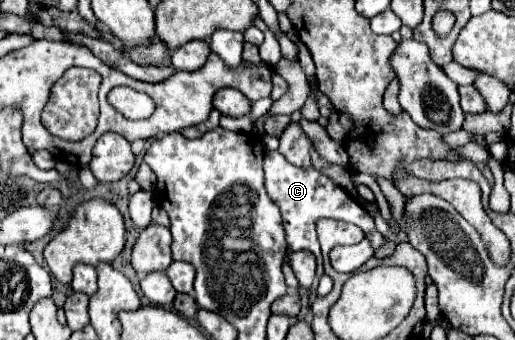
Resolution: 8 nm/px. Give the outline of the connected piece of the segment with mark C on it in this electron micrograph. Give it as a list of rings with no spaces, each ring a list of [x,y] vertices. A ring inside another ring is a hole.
[[[268,152],[264,158],[264,174],[266,174],[264,176],[266,192],[282,212],[286,242],[290,250],[310,250],[316,257],[318,268],[316,268],[314,282],[309,288],[310,292],[316,293],[320,276],[322,276],[322,256],[320,256],[320,244],[316,240],[316,220],[320,216],[330,216],[330,218],[346,220],[360,226],[364,234],[370,238],[370,242],[374,244],[374,248],[382,248],[386,244],[386,238],[376,230],[374,220],[368,216],[368,212],[360,204],[356,204],[354,198],[344,194],[344,190],[332,178],[318,172],[314,166],[310,166],[308,170],[296,168],[294,164],[288,164],[288,160],[284,160],[280,152]]]

